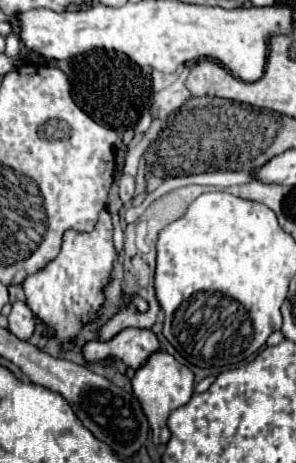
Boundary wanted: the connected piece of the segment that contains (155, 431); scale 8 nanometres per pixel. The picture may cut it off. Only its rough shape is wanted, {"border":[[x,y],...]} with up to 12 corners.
{"border":[[150,355],[132,389],[166,445],[170,411],[194,395],[194,373],[172,355]]}

